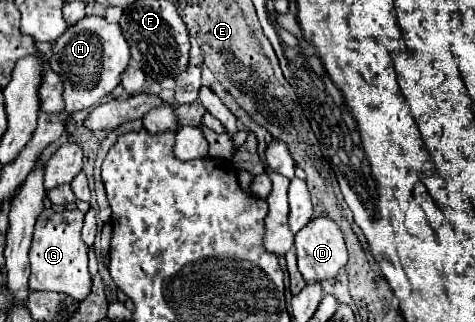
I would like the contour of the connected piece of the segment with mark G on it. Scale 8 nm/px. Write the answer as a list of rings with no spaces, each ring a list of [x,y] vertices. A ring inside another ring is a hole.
[[[45,209],[35,223],[35,233],[29,249],[31,261],[31,291],[65,291],[73,299],[85,299],[91,293],[91,273],[87,267],[87,245],[81,239],[83,213],[79,209]]]

